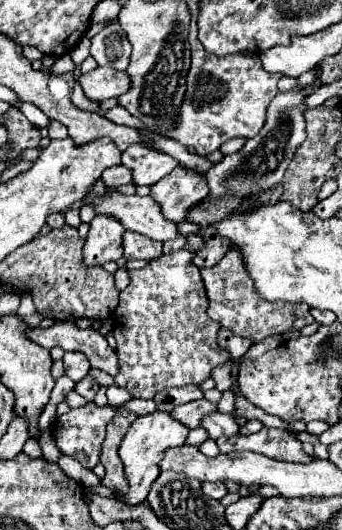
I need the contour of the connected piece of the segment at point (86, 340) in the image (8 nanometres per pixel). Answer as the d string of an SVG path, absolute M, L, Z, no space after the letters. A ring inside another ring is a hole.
M57 321L47 329L29 327L27 339L37 345L43 345L45 349L61 347L63 351L79 351L89 359L93 369L101 369L111 377L115 377L119 371L117 353L95 329L77 329L75 325L71 325L71 321Z

